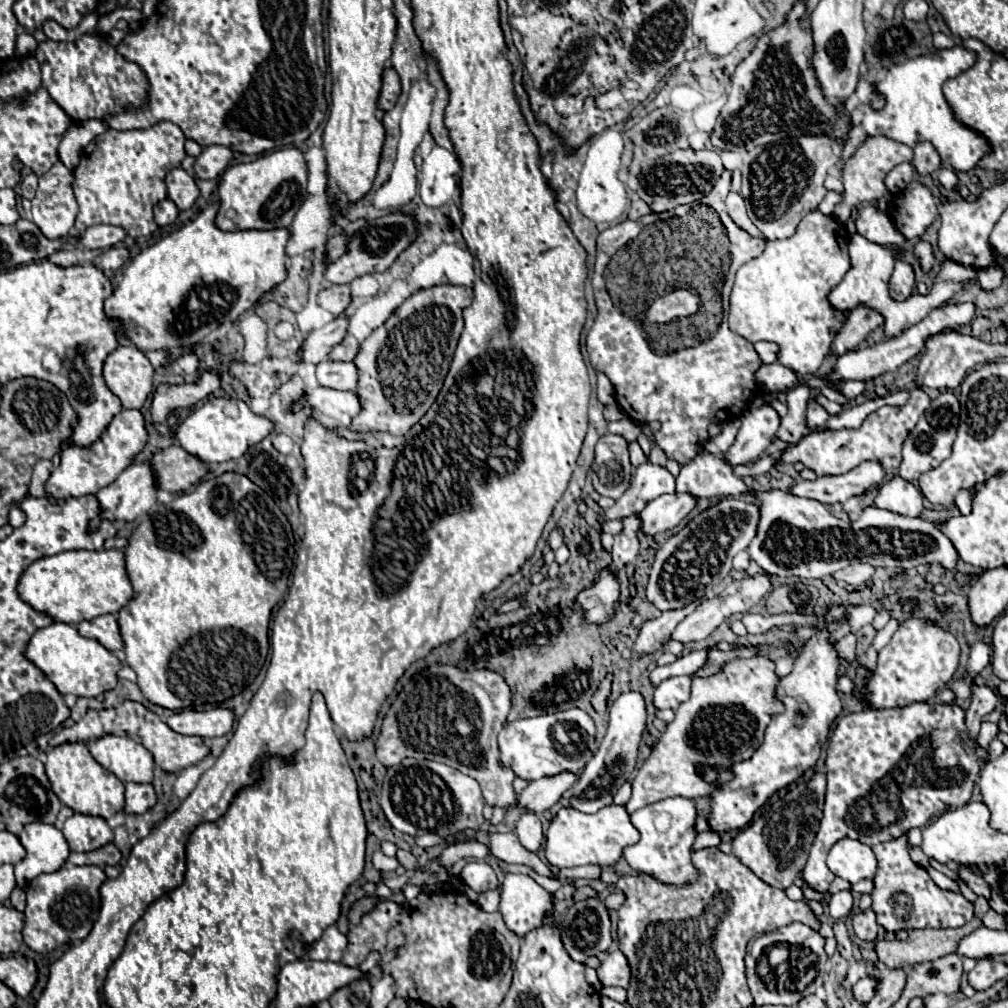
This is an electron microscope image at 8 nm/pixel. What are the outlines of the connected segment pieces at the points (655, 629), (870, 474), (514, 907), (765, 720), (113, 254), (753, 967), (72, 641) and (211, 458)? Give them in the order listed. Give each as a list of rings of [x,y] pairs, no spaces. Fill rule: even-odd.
[[[698,598],[698,600],[690,602],[690,604],[686,604],[686,608],[662,612],[660,618],[644,622],[644,626],[642,626],[640,634],[638,634],[638,640],[634,642],[634,652],[640,654],[640,656],[646,656],[646,654],[652,654],[652,652],[660,650],[668,642],[668,634],[676,628],[676,624],[684,616],[688,616],[702,600],[704,598]]]
[[[864,462],[842,476],[822,476],[816,478],[814,482],[800,480],[788,492],[792,496],[818,500],[822,504],[836,504],[862,494],[872,484],[878,484],[882,476],[884,468],[878,462]]]
[[[506,874],[500,886],[500,912],[510,930],[524,936],[542,924],[552,896],[526,874]]]
[[[766,656],[736,658],[730,664],[726,664],[722,672],[718,672],[716,676],[694,678],[690,700],[678,706],[676,718],[666,726],[666,732],[654,742],[652,754],[644,760],[642,768],[638,770],[632,782],[632,798],[626,804],[628,814],[634,814],[636,810],[648,804],[672,796],[684,796],[690,800],[700,796],[710,796],[710,792],[714,792],[718,784],[726,784],[726,780],[730,780],[730,764],[750,760],[754,748],[762,744],[766,724],[770,724],[772,716],[782,712],[782,702],[774,696],[774,688],[778,686],[778,680],[780,678],[776,674],[776,664]],[[698,768],[718,768],[718,780],[714,780],[714,784],[706,784],[706,780],[698,776]]]
[[[114,246],[100,256],[96,266],[102,268],[104,272],[116,272],[116,270],[124,268],[128,262],[130,262],[130,250],[124,246]]]
[[[794,922],[786,928],[776,930],[776,934],[764,934],[764,938],[788,944],[790,958],[788,958],[788,966],[784,966],[782,970],[774,968],[772,972],[766,972],[766,968],[762,970],[758,966],[760,960],[752,956],[752,942],[754,940],[748,942],[748,948],[746,948],[746,978],[748,978],[750,992],[754,996],[754,1004],[756,1006],[764,1006],[764,1004],[796,1006],[798,1000],[802,1000],[808,994],[814,994],[814,988],[820,986],[822,972],[824,972],[826,962],[828,962],[828,956],[824,952],[824,938],[816,930],[812,930],[810,926],[804,926],[800,922]]]
[[[54,622],[34,632],[34,636],[28,642],[26,656],[48,676],[48,680],[62,694],[74,694],[86,698],[96,698],[112,690],[118,682],[118,672],[122,668],[122,662],[114,656],[114,652],[98,644],[98,640],[80,636],[78,628],[66,622]]]
[[[210,398],[180,422],[176,440],[186,452],[198,456],[208,464],[214,464],[244,456],[246,448],[262,442],[272,430],[274,424],[268,418],[254,414],[246,402],[234,398]]]

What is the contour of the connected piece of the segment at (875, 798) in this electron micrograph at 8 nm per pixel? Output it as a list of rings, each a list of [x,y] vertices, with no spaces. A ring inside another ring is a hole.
[[[912,704],[906,708],[890,710],[862,710],[838,718],[836,728],[828,742],[826,752],[826,804],[824,818],[820,820],[820,830],[814,838],[814,844],[804,866],[806,882],[818,890],[826,892],[830,886],[830,870],[826,866],[828,850],[842,838],[858,838],[868,846],[882,844],[904,836],[912,828],[922,828],[930,820],[936,820],[944,810],[962,808],[972,798],[972,790],[978,782],[980,770],[986,764],[988,750],[978,744],[978,738],[972,738],[966,732],[964,724],[966,712],[956,704]]]

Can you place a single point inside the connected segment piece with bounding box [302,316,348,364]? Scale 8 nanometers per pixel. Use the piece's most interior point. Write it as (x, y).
(317, 346)

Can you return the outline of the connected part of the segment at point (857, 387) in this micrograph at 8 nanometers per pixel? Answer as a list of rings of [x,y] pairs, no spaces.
[[[844,382],[842,386],[842,392],[848,396],[848,398],[856,398],[858,394],[862,394],[866,390],[866,384],[864,382]]]

